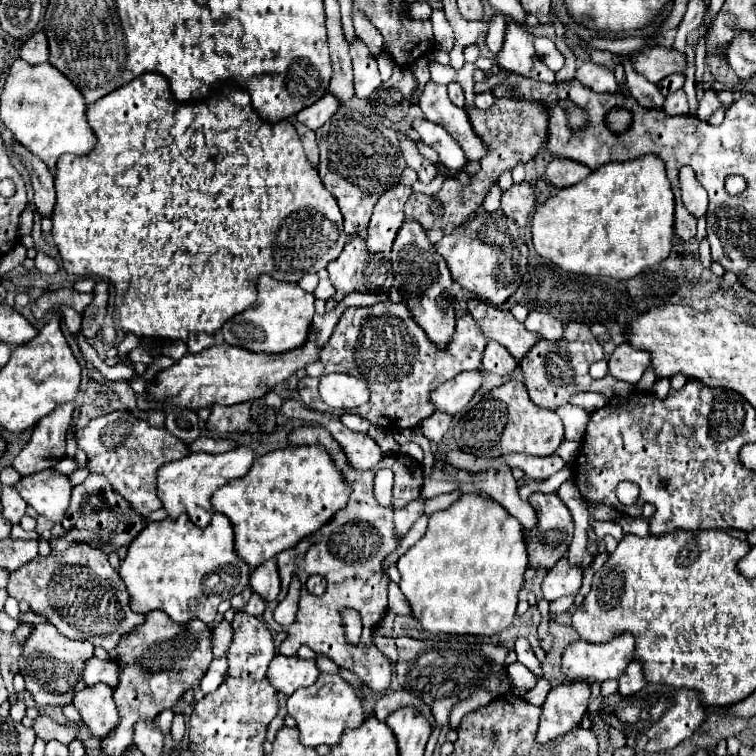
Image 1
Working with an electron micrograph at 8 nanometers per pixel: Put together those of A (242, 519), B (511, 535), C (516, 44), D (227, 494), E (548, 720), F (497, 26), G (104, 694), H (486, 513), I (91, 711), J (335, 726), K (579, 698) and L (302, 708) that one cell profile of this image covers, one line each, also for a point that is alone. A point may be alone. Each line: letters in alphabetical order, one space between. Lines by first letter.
A D
B H
C
E K
F
G I
J L

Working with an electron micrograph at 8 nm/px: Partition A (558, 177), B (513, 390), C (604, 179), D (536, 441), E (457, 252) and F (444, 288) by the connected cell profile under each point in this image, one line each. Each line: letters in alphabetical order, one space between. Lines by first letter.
A
B D
C
E
F

